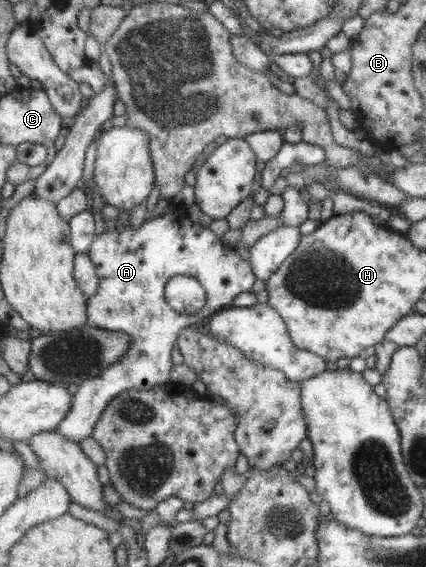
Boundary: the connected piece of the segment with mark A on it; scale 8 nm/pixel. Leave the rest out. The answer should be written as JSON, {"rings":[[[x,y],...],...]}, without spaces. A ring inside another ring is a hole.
{"rings":[[[177,205],[177,211],[163,213],[153,219],[145,220],[138,228],[126,226],[122,229],[114,227],[104,230],[96,236],[88,255],[95,263],[98,277],[100,278],[99,290],[88,298],[88,316],[94,320],[95,326],[105,330],[128,332],[131,337],[130,347],[125,350],[118,361],[107,367],[99,376],[82,382],[74,394],[73,407],[67,413],[66,420],[59,425],[55,432],[63,434],[67,440],[81,443],[94,435],[103,412],[111,404],[111,400],[120,396],[129,389],[147,390],[171,380],[171,350],[176,344],[175,338],[181,334],[179,330],[197,325],[203,325],[209,314],[231,306],[231,300],[239,292],[251,291],[254,281],[250,264],[235,253],[233,248],[226,247],[220,238],[209,227],[192,222],[187,217],[187,207]],[[172,276],[192,276],[204,288],[206,301],[197,314],[177,314],[164,299],[165,283]]]}

